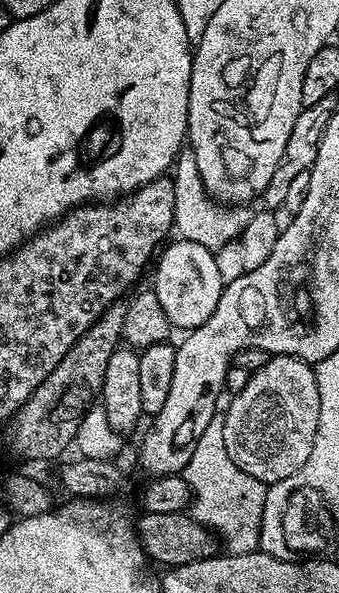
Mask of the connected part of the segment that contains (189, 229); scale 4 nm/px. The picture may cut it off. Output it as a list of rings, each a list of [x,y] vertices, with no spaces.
[[[182,148],[181,154],[173,163],[171,176],[175,187],[173,229],[178,238],[191,240],[202,247],[216,251],[236,242],[241,236],[243,227],[247,227],[247,223],[251,223],[254,215],[252,208],[230,207],[228,204],[218,203],[210,197],[199,173],[199,163],[195,163],[192,149]]]

